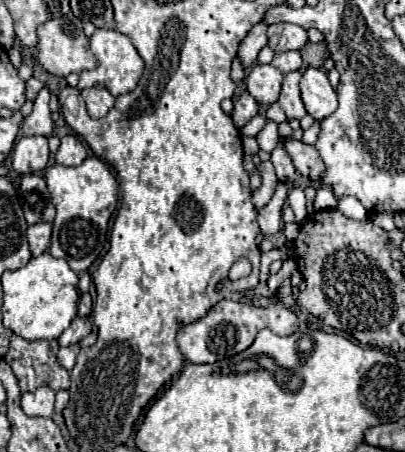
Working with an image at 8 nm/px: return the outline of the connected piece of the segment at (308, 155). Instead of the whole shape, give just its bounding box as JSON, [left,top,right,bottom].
[286,141,326,183]

